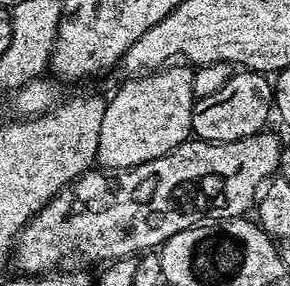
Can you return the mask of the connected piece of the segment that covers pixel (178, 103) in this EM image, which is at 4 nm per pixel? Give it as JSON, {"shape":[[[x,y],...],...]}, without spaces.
{"shape":[[[168,64],[159,70],[151,71],[143,76],[132,76],[128,83],[111,99],[107,99],[102,116],[102,132],[98,136],[98,152],[96,162],[105,171],[123,172],[131,166],[154,160],[158,156],[166,156],[183,142],[189,141],[192,134],[192,76],[193,71],[184,64]]]}

